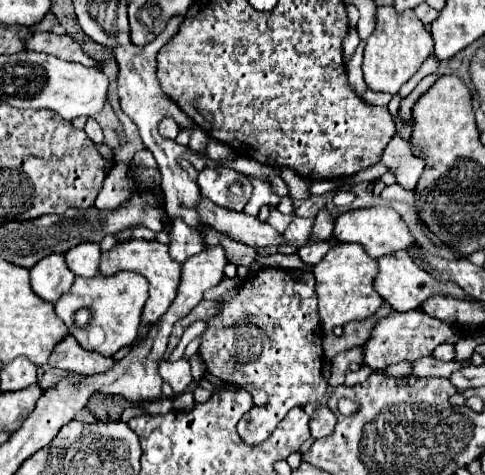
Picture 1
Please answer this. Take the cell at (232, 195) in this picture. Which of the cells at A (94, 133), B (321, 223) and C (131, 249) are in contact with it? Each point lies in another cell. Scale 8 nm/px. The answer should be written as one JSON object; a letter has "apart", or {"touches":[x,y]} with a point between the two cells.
{"A":"apart","B":"apart","C":"apart"}

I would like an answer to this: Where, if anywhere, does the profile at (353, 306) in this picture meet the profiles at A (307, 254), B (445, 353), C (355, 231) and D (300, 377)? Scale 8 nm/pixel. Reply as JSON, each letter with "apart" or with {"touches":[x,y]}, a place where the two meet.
{"A":{"touches":[325,255]},"B":"apart","C":{"touches":[358,245]},"D":{"touches":[316,302]}}

